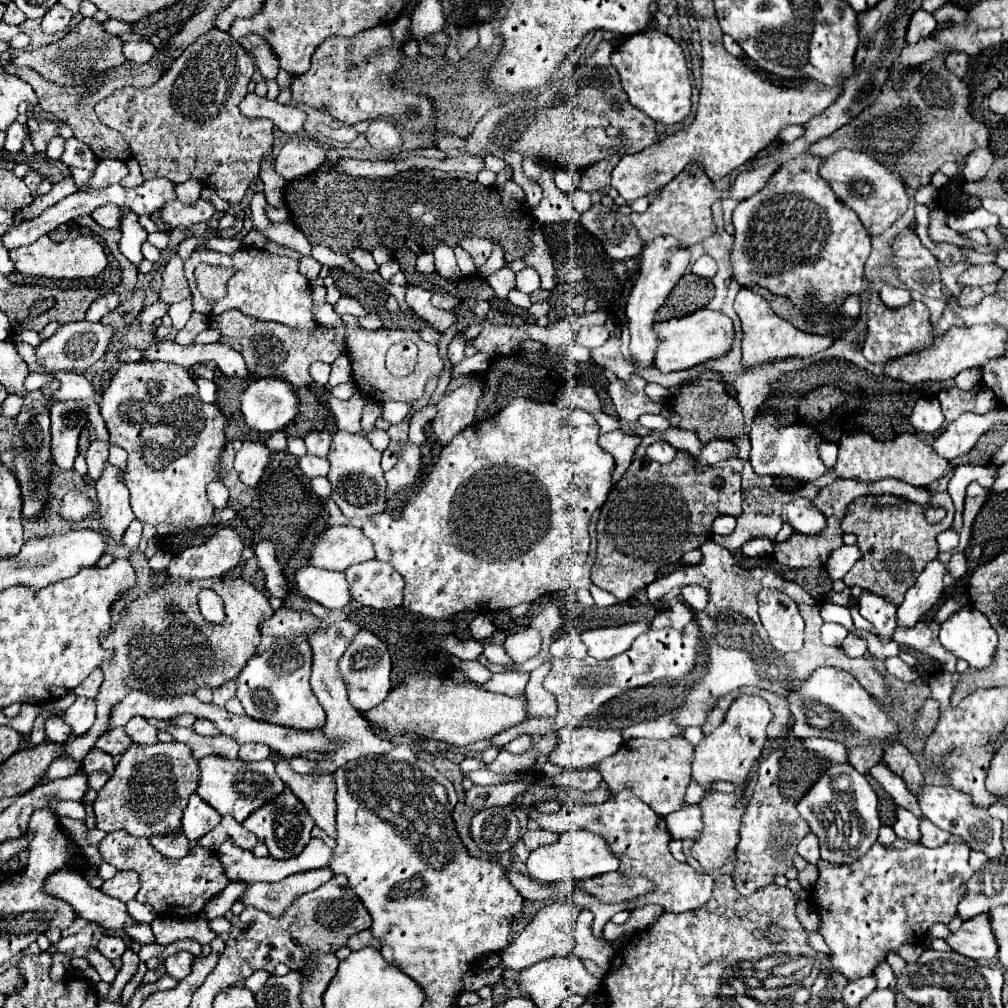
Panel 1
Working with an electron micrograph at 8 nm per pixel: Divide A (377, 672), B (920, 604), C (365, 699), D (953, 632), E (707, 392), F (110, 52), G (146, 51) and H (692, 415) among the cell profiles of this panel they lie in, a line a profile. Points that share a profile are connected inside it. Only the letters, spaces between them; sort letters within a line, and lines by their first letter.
A C
B
D
E H
F
G

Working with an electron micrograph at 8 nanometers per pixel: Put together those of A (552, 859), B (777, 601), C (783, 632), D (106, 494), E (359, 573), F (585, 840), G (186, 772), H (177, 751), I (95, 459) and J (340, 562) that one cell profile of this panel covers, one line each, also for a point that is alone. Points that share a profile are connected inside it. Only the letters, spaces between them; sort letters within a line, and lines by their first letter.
A F
B C
D
E
G H
I
J

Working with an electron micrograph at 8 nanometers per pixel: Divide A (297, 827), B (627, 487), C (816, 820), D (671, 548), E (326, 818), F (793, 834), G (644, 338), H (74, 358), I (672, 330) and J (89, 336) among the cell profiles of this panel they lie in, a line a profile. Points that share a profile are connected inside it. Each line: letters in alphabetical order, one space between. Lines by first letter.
A
B D
C
E
F
G
H J
I

